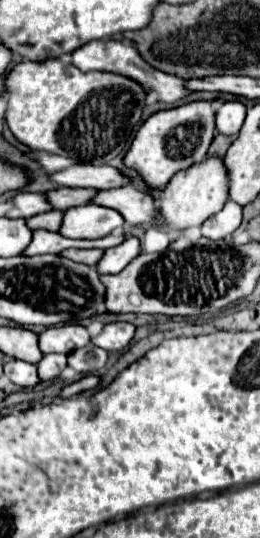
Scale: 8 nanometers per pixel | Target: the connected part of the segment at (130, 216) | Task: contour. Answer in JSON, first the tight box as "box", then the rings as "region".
{"box":[92,186,162,224],"region":[[[120,186],[112,190],[98,190],[96,198],[92,198],[94,204],[112,208],[120,212],[126,224],[162,224],[162,216],[152,200],[150,194],[140,192],[132,186]]]}

